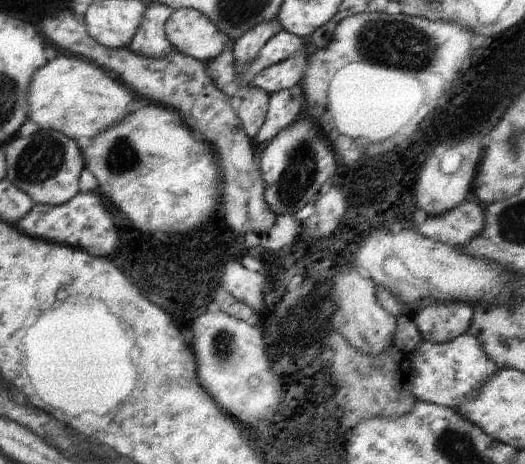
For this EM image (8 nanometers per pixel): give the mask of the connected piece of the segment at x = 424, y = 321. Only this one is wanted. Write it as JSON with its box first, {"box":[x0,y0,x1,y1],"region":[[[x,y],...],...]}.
{"box":[414,301,473,343],"region":[[[431,301],[414,315],[417,331],[425,341],[447,343],[469,331],[473,308],[463,301]]]}

